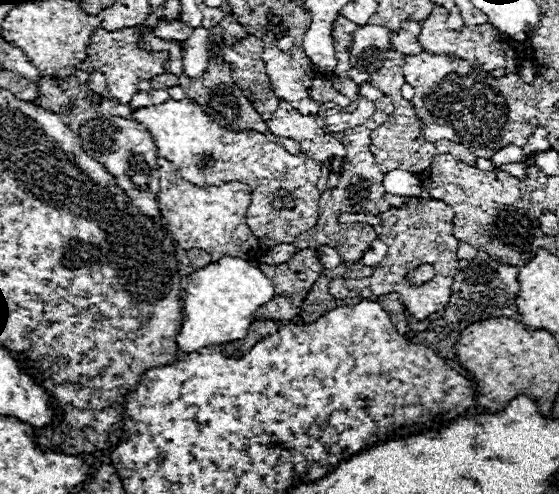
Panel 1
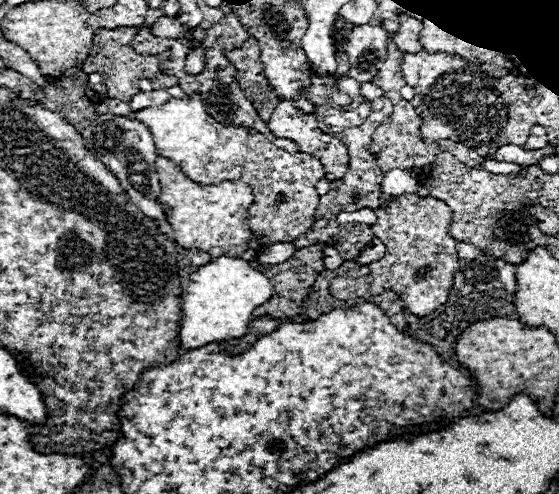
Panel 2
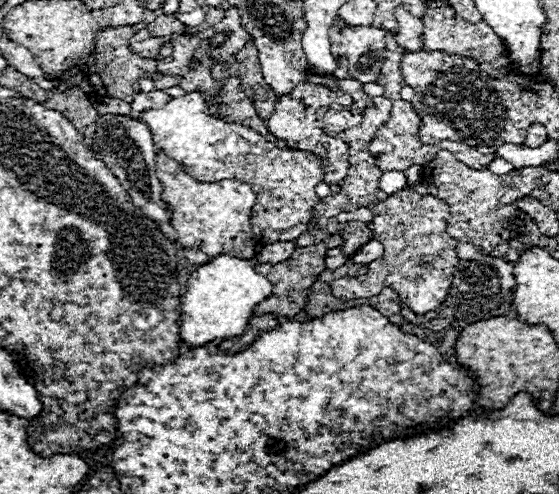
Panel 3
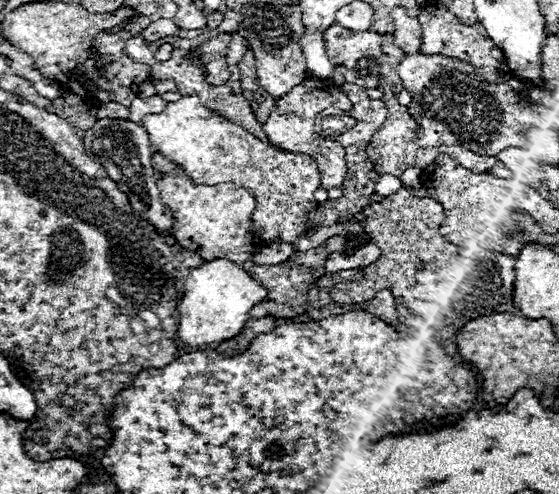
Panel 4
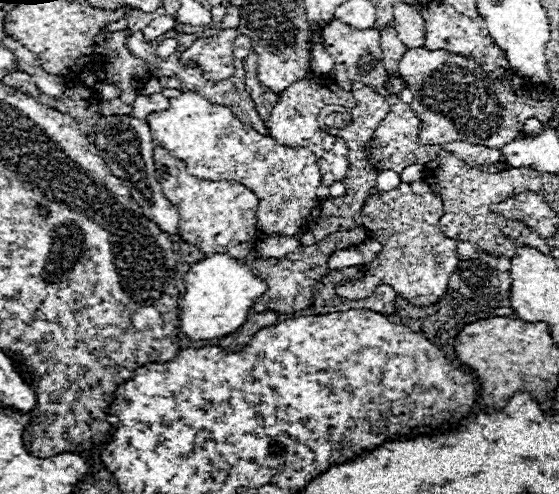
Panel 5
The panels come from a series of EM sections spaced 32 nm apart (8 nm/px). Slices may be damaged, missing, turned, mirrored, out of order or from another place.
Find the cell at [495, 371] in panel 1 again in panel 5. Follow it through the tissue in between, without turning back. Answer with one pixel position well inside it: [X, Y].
[509, 356]

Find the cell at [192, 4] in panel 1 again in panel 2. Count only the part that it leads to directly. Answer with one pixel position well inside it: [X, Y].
[190, 16]

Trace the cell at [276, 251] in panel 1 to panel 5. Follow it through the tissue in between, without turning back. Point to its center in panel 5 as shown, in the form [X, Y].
[274, 247]

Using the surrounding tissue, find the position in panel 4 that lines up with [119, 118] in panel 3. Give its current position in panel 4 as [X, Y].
[117, 122]

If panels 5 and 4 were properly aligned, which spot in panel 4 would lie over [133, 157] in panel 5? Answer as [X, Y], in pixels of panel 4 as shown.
[131, 161]

